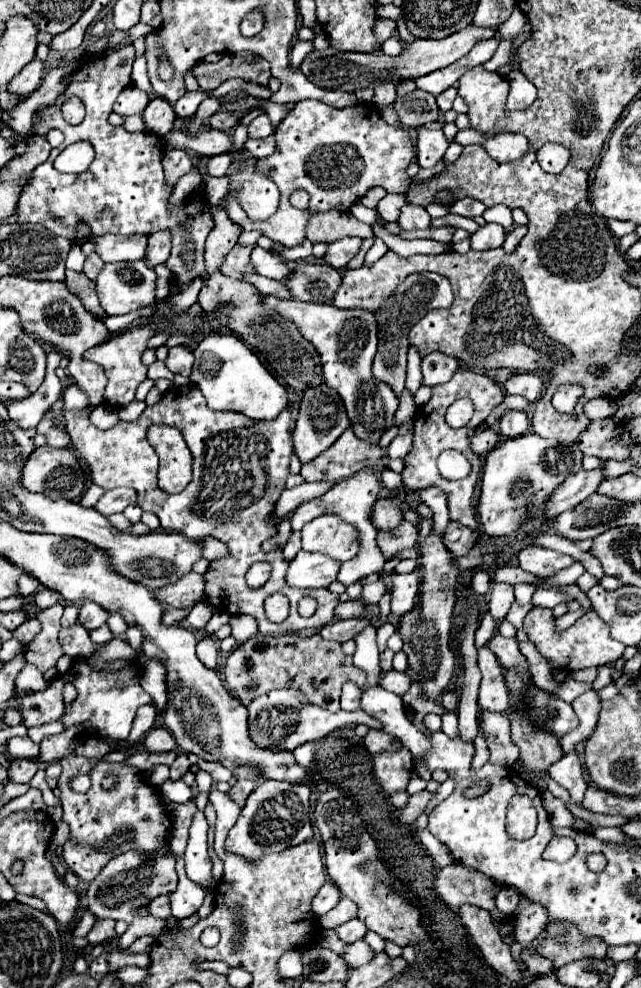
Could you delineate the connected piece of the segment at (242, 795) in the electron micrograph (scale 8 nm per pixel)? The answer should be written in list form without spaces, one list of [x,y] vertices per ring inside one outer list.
[[[236,781],[234,787],[228,791],[228,797],[230,797],[238,807],[244,807],[244,803],[246,803],[246,799],[248,799],[248,795],[252,793],[254,787],[256,787],[256,785],[250,785],[250,781]]]

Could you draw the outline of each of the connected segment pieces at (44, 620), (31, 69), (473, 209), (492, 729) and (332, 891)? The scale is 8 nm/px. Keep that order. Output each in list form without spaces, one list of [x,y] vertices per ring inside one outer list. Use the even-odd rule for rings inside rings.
[[[54,605],[42,610],[36,619],[42,623],[40,631],[36,633],[34,641],[26,645],[26,661],[36,665],[42,673],[56,665],[56,661],[64,655],[60,643],[58,643],[58,631],[60,631],[60,617],[64,607]]]
[[[34,59],[34,61],[30,61],[30,63],[10,81],[8,91],[10,91],[10,93],[16,93],[18,97],[24,99],[24,97],[28,97],[30,93],[34,93],[34,89],[40,85],[42,77],[44,77],[44,63],[38,61],[38,59]]]
[[[464,197],[464,199],[458,199],[452,207],[450,207],[452,213],[456,215],[462,215],[462,217],[478,217],[486,211],[486,205],[478,199],[470,199],[470,197]]]
[[[480,709],[478,715],[480,729],[484,731],[484,739],[490,751],[492,765],[514,765],[518,759],[518,749],[510,739],[510,721],[504,713],[488,713]]]
[[[324,883],[318,891],[318,895],[312,899],[310,903],[310,913],[314,919],[322,917],[324,913],[328,913],[336,903],[340,901],[340,889],[336,889],[334,883]]]

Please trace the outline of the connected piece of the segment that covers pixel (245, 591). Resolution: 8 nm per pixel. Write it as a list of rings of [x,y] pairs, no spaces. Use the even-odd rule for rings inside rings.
[[[194,385],[172,387],[162,395],[162,399],[146,407],[138,421],[122,425],[122,421],[110,429],[100,431],[88,421],[88,409],[78,415],[66,413],[66,431],[72,445],[88,467],[92,483],[102,489],[132,487],[138,493],[138,505],[142,511],[152,511],[160,519],[164,531],[176,531],[186,537],[216,537],[230,547],[230,555],[210,563],[206,579],[206,603],[218,611],[230,615],[248,613],[258,619],[258,629],[262,635],[284,635],[308,627],[322,627],[334,619],[334,607],[338,605],[338,595],[328,589],[290,589],[284,583],[288,561],[284,561],[280,551],[262,553],[260,543],[276,533],[276,523],[270,519],[272,507],[284,489],[288,477],[288,463],[292,457],[292,407],[288,405],[276,419],[266,423],[256,423],[242,413],[234,411],[212,411],[206,405],[204,395]],[[150,425],[174,425],[182,431],[188,449],[194,457],[194,477],[182,493],[170,495],[158,489],[158,457],[148,445],[146,433]],[[256,561],[272,563],[272,575],[266,585],[252,589],[246,585],[246,571]],[[274,593],[284,593],[290,601],[290,615],[284,623],[268,621],[264,613],[266,597]],[[302,597],[314,597],[318,607],[310,619],[298,613],[298,603]]]

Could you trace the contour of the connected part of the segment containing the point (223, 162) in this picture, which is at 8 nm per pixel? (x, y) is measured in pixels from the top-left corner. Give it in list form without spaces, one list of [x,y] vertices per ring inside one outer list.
[[[220,153],[220,155],[210,157],[208,167],[206,167],[208,175],[214,175],[214,177],[226,175],[226,171],[228,171],[228,167],[230,167],[230,163],[232,163],[232,155],[234,155],[234,153]]]

